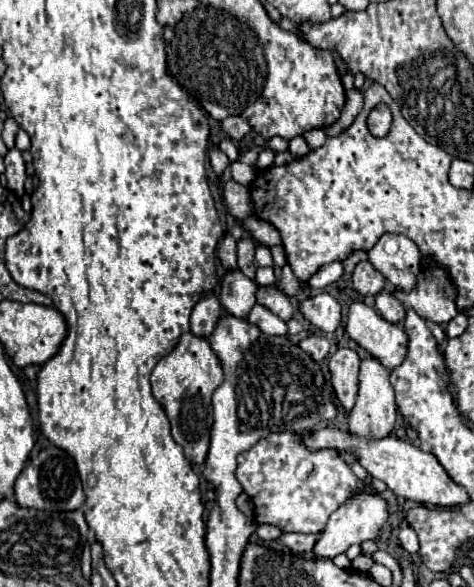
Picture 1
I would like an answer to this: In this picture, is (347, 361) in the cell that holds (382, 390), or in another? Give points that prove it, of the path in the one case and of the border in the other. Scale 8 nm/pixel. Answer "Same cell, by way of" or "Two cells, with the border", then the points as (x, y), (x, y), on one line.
Two cells, with the border (348, 415), (350, 414), (350, 411), (354, 408), (358, 396), (359, 368), (361, 365), (362, 357)

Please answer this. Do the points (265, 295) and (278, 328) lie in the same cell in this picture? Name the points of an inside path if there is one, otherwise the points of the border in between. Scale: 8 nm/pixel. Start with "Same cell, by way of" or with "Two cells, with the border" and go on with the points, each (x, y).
Two cells, with the border (257, 304), (267, 307), (272, 313), (275, 313), (286, 322)

